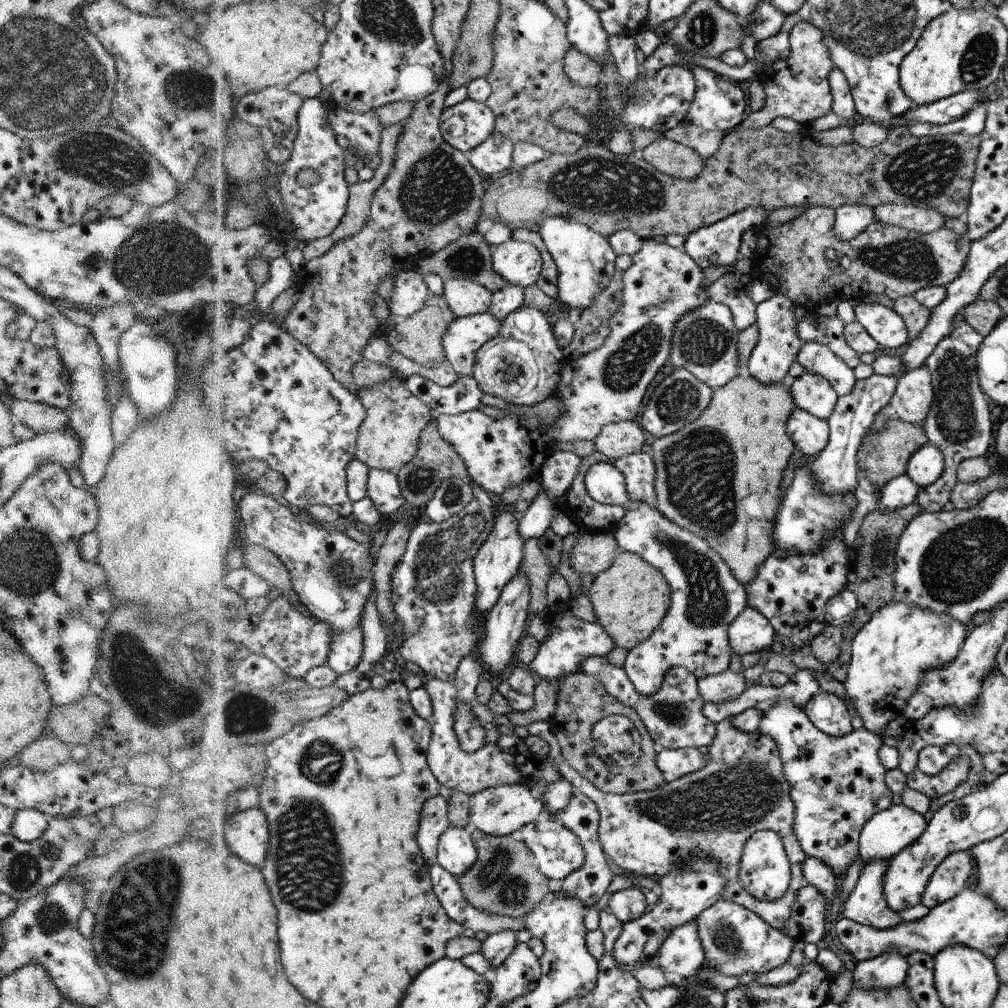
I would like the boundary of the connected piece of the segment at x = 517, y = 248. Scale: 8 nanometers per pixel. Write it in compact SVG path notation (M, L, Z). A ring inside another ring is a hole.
M513 238L492 248L494 272L510 284L532 286L541 275L544 261L537 245Z

